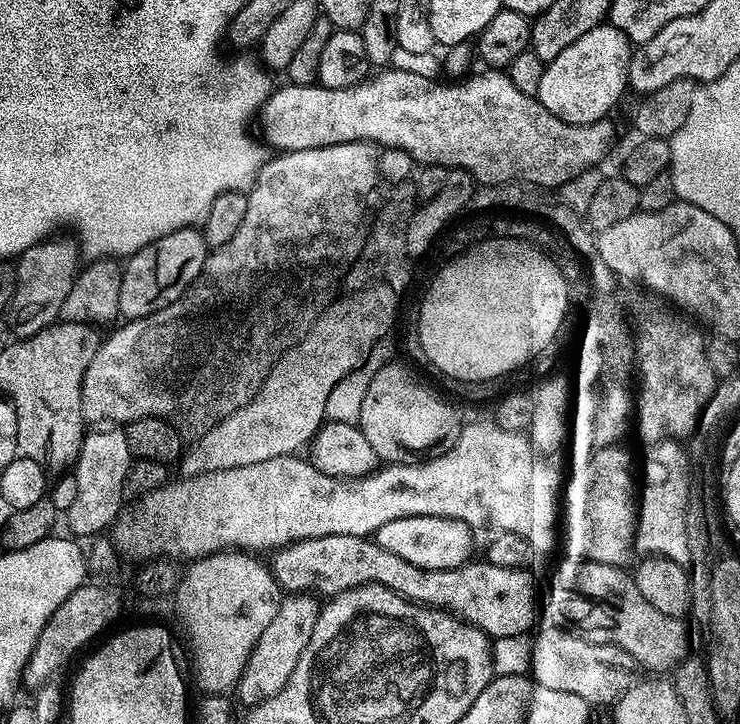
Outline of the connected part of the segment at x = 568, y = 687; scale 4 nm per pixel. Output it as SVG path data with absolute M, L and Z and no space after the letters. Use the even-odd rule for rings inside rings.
M544 626L541 629L540 633L538 633L539 631L535 633L536 640L531 641L530 676L542 686L547 686L549 690L562 690L562 694L578 694L578 698L582 698L590 706L596 706L596 704L612 706L622 698L622 694L626 694L626 690L630 690L638 683L636 659L630 654L626 654L626 650L622 650L618 645L595 644L572 632L566 632L563 628Z

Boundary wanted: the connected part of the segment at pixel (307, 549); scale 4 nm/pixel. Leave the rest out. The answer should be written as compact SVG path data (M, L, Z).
M327 536L326 538L310 538L300 540L296 544L288 544L271 553L270 567L272 576L281 589L288 594L315 594L317 597L333 598L343 592L362 588L367 584L381 584L404 600L425 608L446 612L456 619L472 624L482 630L489 638L501 636L521 636L533 631L532 623L538 620L538 592L532 589L532 576L524 568L507 568L494 566L487 562L469 562L457 568L446 570L426 570L382 550L375 539L367 536Z

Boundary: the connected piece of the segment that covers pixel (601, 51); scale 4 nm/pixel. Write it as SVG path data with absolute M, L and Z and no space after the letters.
M603 22L587 30L577 41L571 42L570 46L562 50L552 61L545 63L542 80L538 85L538 92L535 94L537 100L554 118L562 118L562 122L571 124L593 124L605 119L608 111L620 100L620 95L628 88L628 67L632 61L634 45L632 41L622 34L610 22Z

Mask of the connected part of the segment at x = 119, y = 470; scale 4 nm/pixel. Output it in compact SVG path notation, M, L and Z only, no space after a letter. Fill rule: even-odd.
M96 426L80 442L80 452L76 455L74 483L77 494L73 505L66 512L68 528L73 537L94 535L108 530L112 519L120 512L126 497L128 469L134 463L130 446L126 442L124 428L120 426Z

